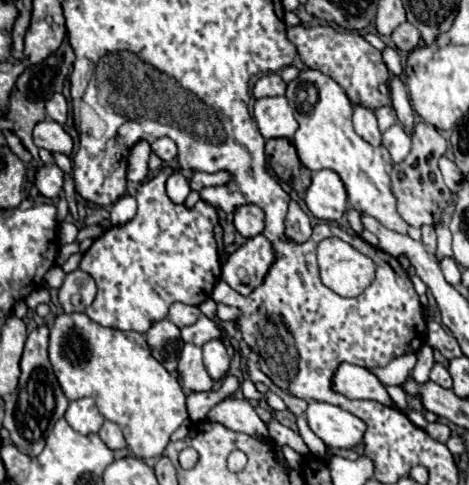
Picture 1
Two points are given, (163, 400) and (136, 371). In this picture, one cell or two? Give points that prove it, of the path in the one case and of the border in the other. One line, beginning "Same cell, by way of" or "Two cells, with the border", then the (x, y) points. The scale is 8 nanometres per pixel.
Same cell, by way of (157, 385)

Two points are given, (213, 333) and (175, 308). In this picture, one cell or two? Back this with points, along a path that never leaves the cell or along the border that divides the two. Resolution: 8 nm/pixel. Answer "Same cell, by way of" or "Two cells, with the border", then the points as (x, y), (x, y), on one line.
Two cells, with the border (181, 330), (184, 327), (187, 327), (188, 325), (193, 325), (198, 320), (198, 317), (200, 317), (201, 314)

